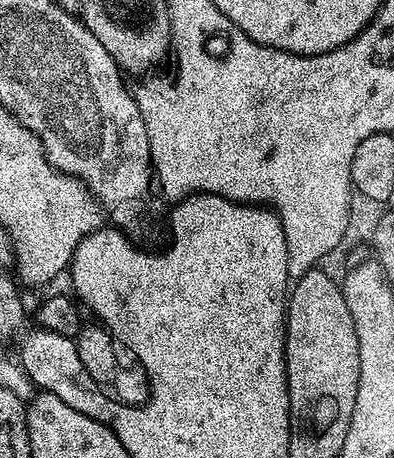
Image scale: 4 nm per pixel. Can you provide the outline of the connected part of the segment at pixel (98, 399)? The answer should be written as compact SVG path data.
M39 327L22 333L19 339L19 365L34 386L40 390L53 393L65 405L91 417L92 420L107 424L115 432L117 422L114 418L122 413L135 413L138 406L113 398L87 373L79 358L77 342L72 336L59 334L53 328Z

